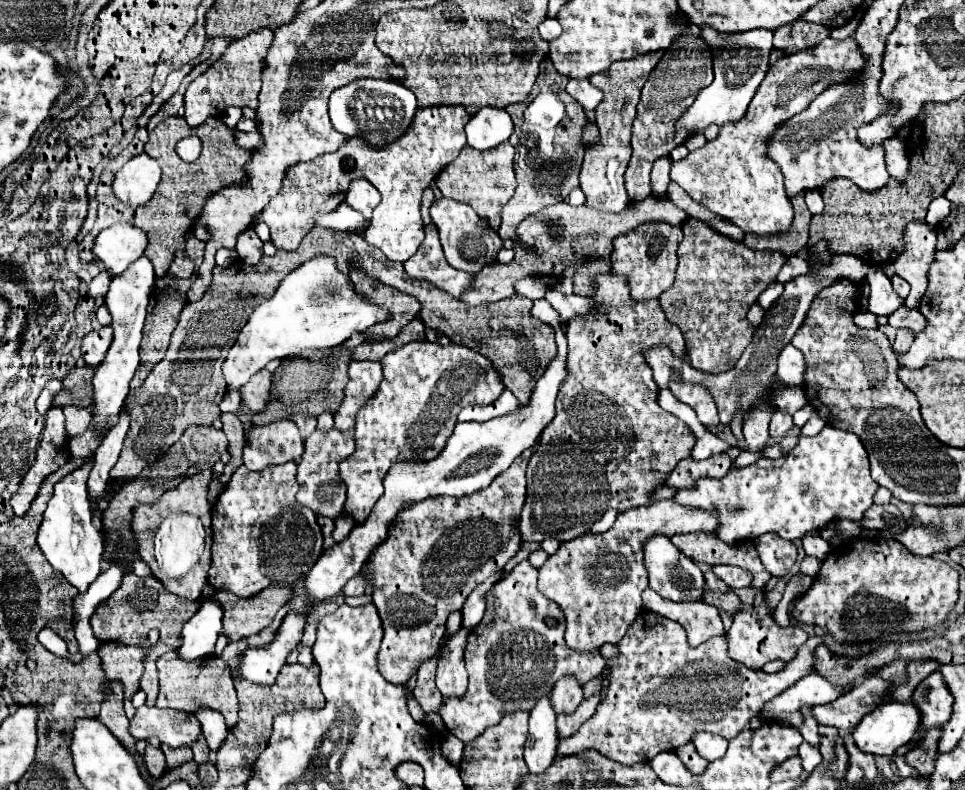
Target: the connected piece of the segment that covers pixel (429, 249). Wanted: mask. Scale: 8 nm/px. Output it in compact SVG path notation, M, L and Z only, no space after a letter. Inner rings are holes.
M433 223L425 225L425 241L417 249L417 253L403 263L403 267L409 277L429 281L437 289L453 295L455 299L463 295L469 287L473 287L473 279L475 279L475 273L453 269L447 263L437 235L437 227Z

